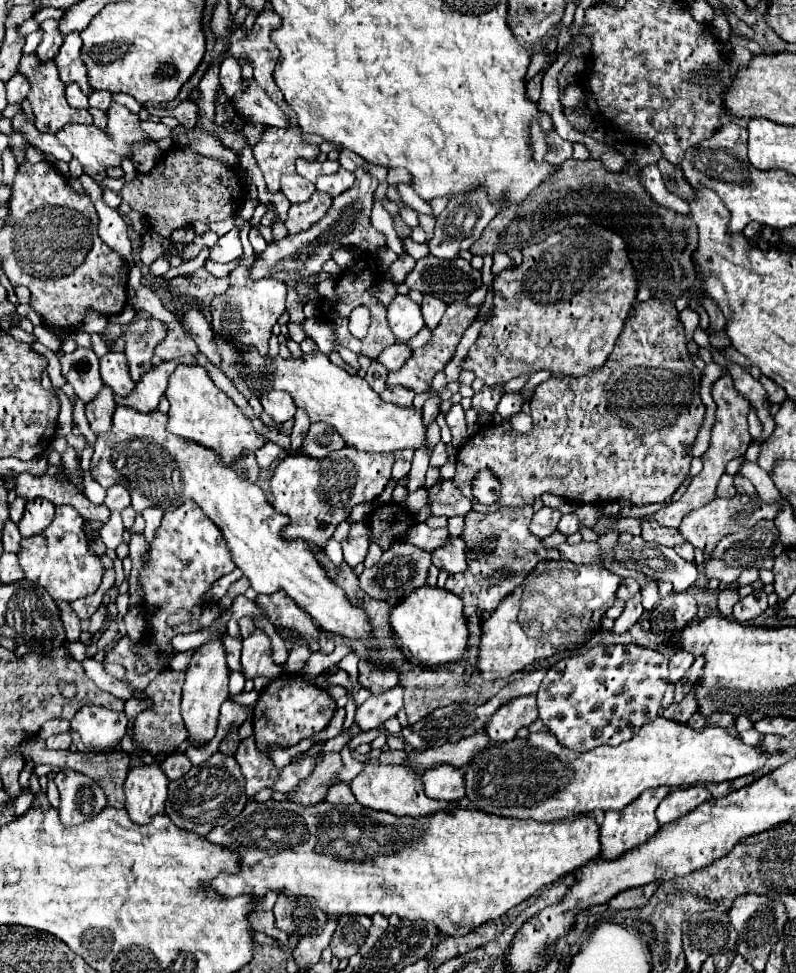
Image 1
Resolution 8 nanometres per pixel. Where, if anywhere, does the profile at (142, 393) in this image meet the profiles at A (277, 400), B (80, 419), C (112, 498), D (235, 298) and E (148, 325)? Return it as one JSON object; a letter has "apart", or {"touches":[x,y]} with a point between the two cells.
{"A":"apart","B":"apart","C":"apart","D":"apart","E":{"touches":[143,375]}}

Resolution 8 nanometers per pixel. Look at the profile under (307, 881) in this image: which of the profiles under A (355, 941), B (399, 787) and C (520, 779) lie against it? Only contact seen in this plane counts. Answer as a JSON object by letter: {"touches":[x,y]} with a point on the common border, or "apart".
{"A":{"touches":[355,914]},"B":{"touches":[399,815]},"C":{"touches":[521,818]}}

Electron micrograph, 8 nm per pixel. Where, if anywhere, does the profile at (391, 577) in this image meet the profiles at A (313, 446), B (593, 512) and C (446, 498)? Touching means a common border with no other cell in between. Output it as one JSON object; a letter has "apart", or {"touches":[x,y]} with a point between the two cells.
{"A":"apart","B":"apart","C":"apart"}

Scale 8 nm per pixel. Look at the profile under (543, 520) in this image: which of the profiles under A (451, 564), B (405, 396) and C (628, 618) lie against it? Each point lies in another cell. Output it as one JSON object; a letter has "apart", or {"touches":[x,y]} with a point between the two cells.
{"A":"apart","B":"apart","C":"apart"}

